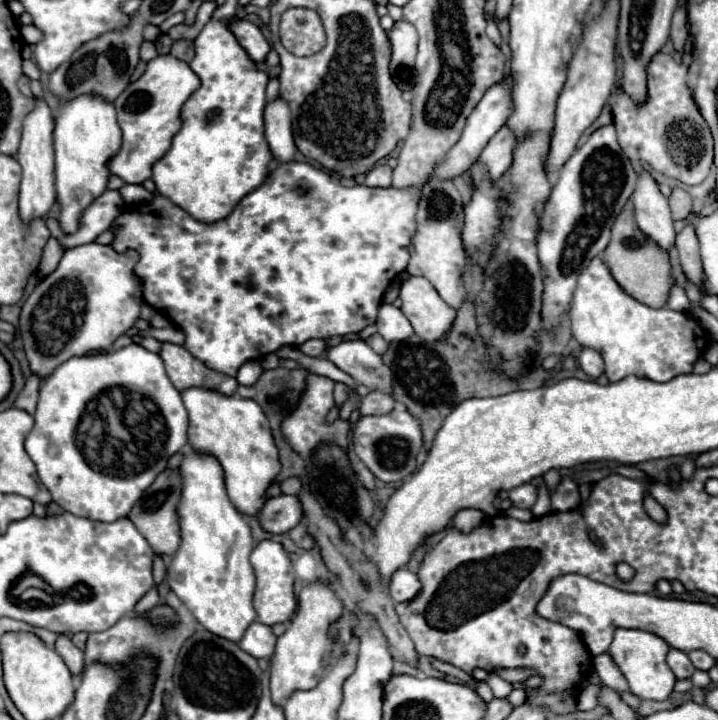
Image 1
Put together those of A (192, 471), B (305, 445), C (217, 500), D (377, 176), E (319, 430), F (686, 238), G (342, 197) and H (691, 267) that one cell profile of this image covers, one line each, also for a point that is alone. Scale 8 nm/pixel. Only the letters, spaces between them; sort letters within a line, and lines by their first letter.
A C
B E
D
F H
G

